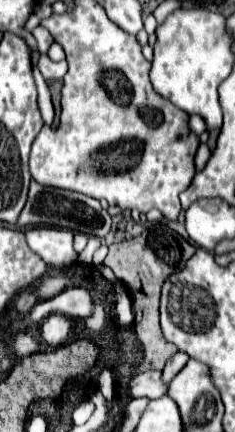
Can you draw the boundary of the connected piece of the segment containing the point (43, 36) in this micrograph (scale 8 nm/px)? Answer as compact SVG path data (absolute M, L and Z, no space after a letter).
M38 25L38 27L34 27L34 37L36 37L36 41L38 41L38 51L40 53L46 53L48 51L48 47L50 47L50 43L54 41L52 39L52 35L42 27L42 25Z

